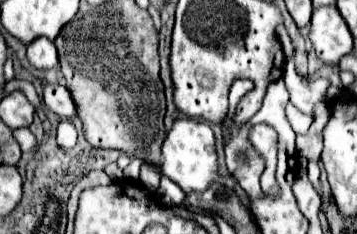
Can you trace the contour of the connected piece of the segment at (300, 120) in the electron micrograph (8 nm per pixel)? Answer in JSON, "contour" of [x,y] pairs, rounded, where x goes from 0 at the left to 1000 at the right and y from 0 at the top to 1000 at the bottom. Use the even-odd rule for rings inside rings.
{"contour":[[[815,436],[804,444],[798,479],[826,564],[838,564],[838,573],[854,573],[854,564],[866,556],[866,530],[871,530],[871,496],[860,496],[860,487],[838,479],[838,470],[832,470],[832,462],[826,462]]]}

